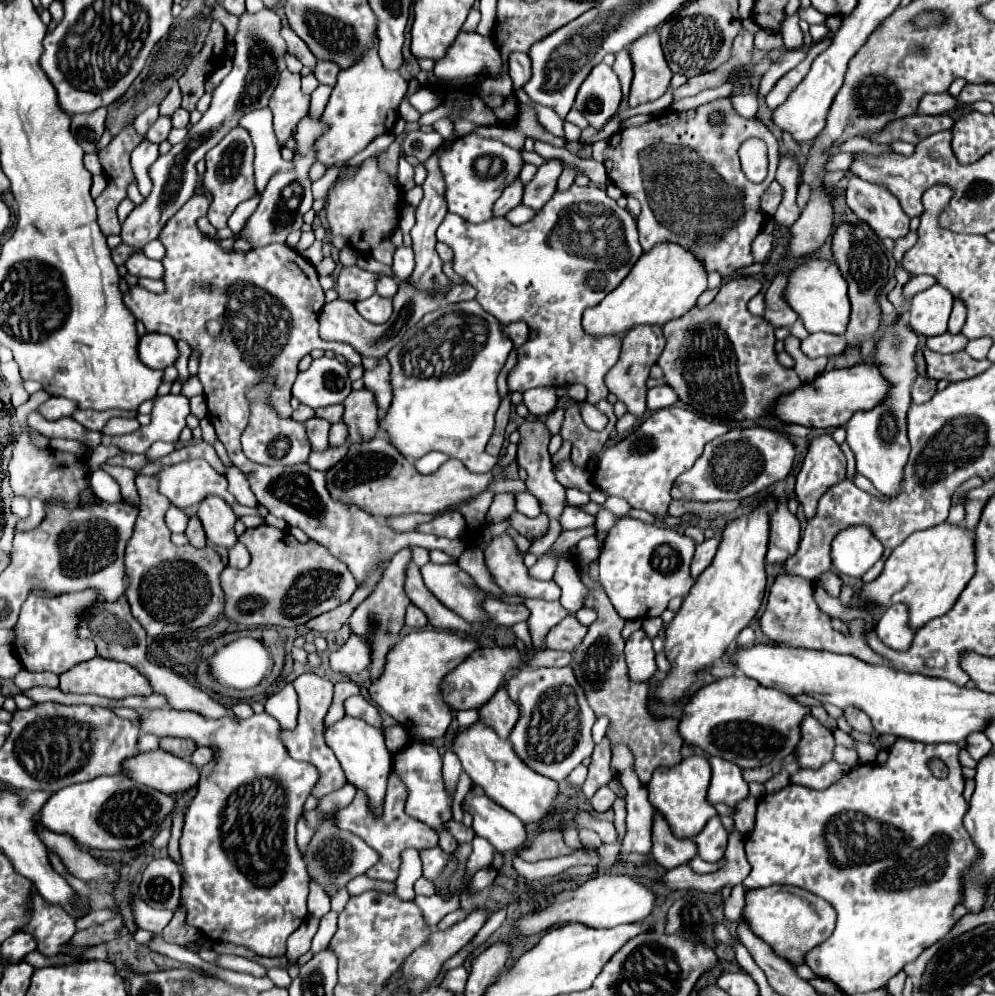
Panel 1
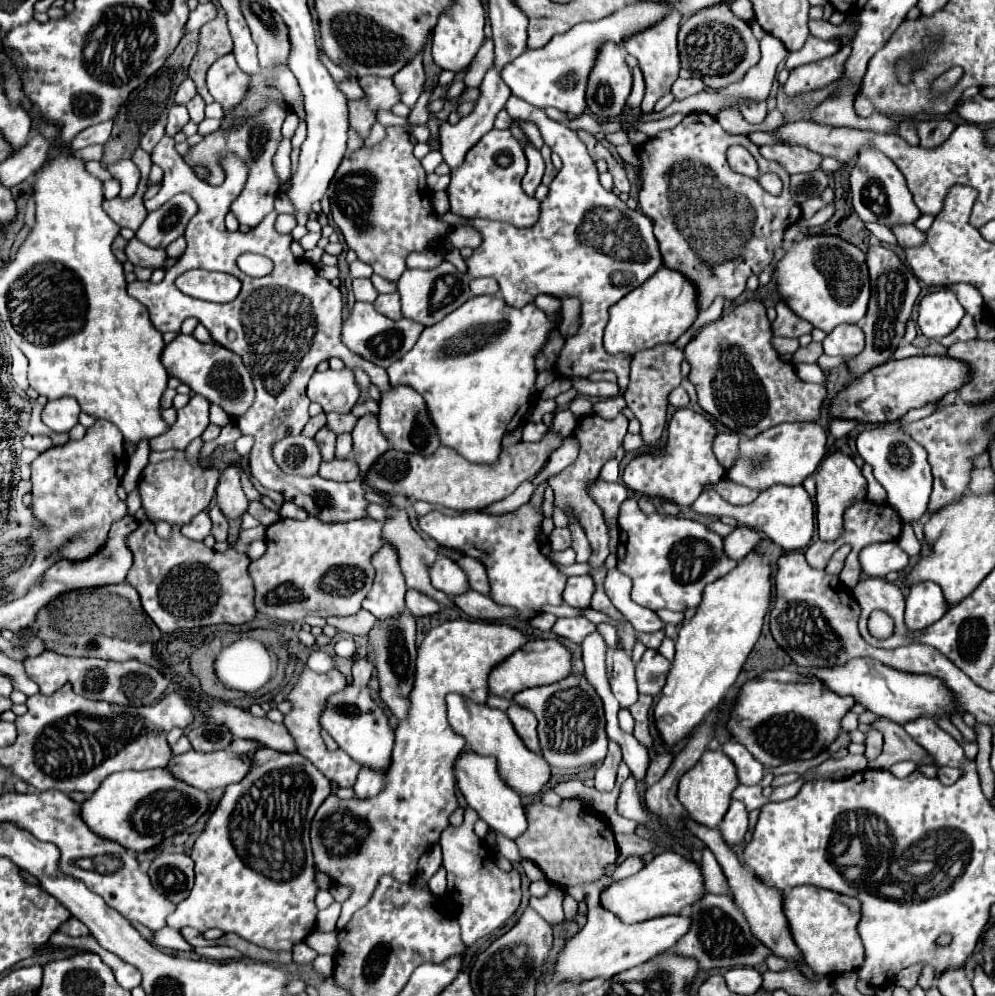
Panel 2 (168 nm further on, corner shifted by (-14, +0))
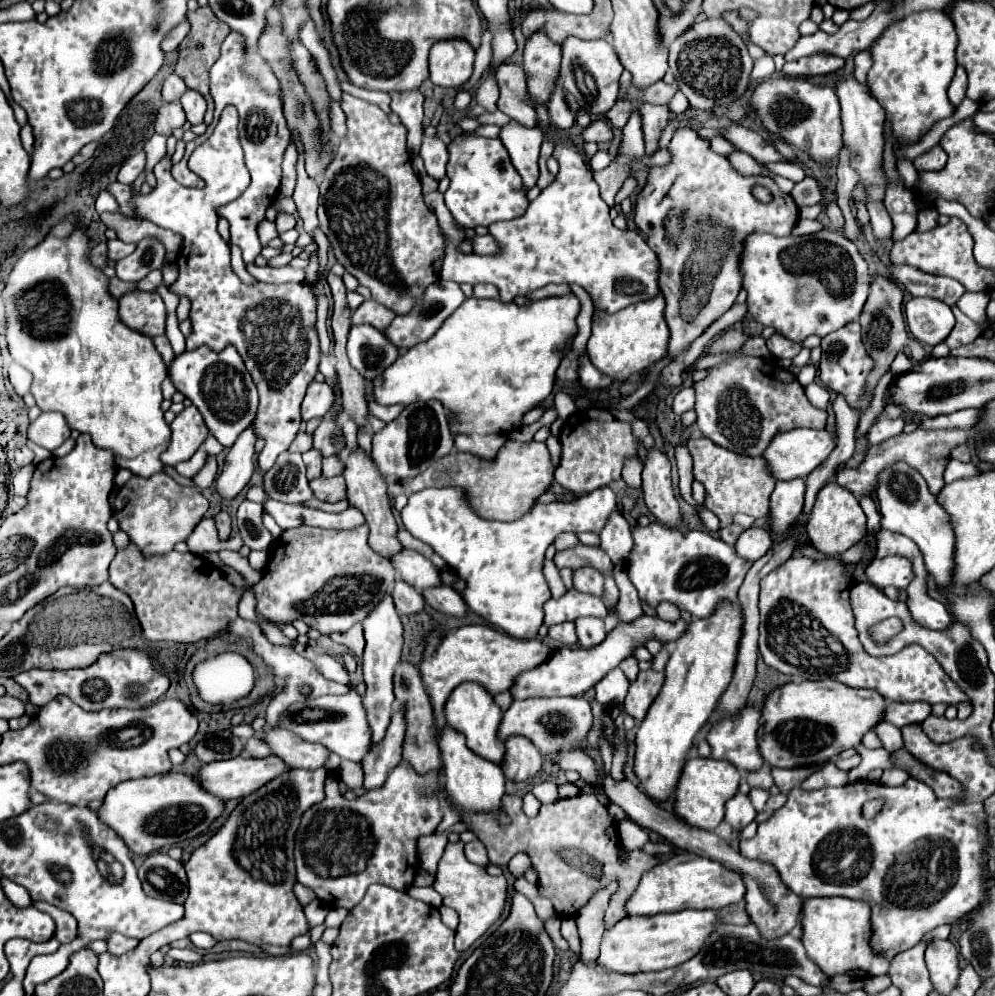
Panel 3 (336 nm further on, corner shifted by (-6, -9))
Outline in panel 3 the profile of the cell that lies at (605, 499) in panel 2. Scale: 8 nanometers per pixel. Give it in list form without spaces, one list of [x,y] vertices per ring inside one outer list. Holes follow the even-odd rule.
[[[618,511],[610,517],[606,531],[600,533],[600,549],[614,563],[624,563],[630,557],[630,551],[632,551],[630,525]]]

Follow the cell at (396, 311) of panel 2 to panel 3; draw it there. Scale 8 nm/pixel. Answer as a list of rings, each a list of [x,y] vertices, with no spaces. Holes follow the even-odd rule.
[[[364,301],[354,313],[352,313],[352,323],[354,325],[372,325],[372,327],[376,327],[378,331],[384,331],[390,323],[392,323],[392,319],[396,317],[396,313],[394,311],[390,311],[390,309],[386,309],[386,307],[382,307],[380,303],[376,303],[376,301]]]

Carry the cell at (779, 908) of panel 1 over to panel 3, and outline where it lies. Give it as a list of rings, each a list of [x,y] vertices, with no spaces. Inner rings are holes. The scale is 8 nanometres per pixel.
[[[814,897],[802,909],[806,955],[828,975],[874,977],[888,973],[888,959],[870,947],[870,903],[846,897]]]

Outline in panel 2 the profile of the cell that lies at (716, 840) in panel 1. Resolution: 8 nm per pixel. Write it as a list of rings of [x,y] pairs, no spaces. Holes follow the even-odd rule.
[[[732,802],[724,820],[718,826],[718,830],[722,834],[722,840],[728,846],[736,846],[744,840],[746,828],[748,828],[748,812],[746,812],[744,804],[742,802]]]

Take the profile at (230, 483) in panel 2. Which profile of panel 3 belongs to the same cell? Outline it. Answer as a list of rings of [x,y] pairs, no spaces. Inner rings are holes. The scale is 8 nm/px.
[[[250,425],[246,431],[242,431],[236,439],[236,443],[230,447],[224,463],[224,471],[216,479],[216,491],[224,499],[234,499],[250,481],[256,465],[254,465],[254,443],[256,443],[254,427]]]

